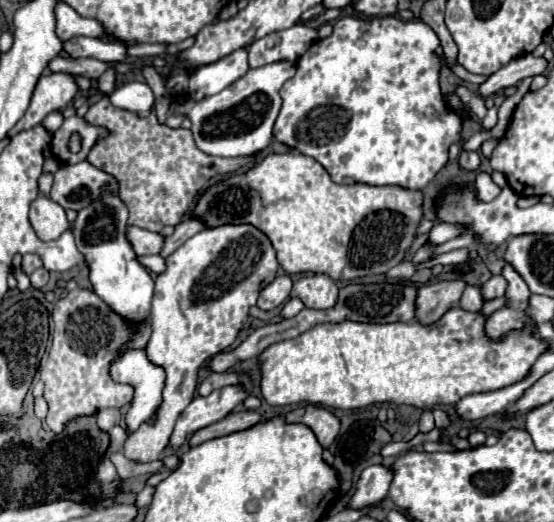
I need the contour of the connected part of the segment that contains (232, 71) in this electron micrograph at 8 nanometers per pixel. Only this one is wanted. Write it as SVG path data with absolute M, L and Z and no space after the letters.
M240 48L240 52L232 52L232 56L224 56L224 60L218 60L216 64L198 68L198 72L190 76L190 96L194 100L212 96L224 90L240 76L244 76L246 70L248 70L248 52L246 48Z

